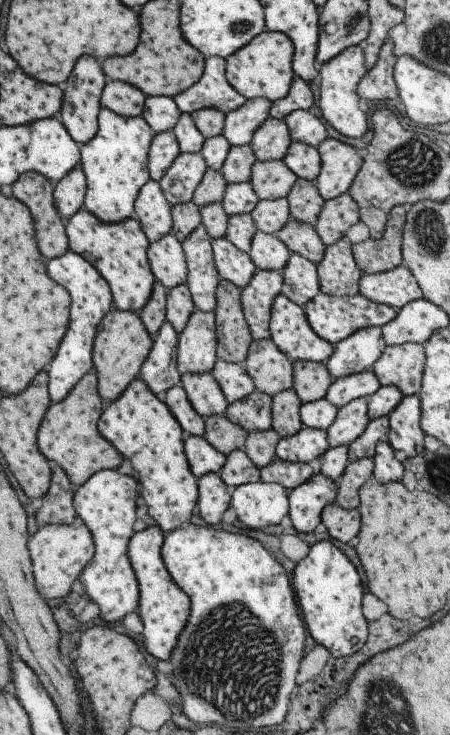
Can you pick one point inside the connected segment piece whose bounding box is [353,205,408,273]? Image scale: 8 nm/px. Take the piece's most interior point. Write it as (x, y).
(373, 256)

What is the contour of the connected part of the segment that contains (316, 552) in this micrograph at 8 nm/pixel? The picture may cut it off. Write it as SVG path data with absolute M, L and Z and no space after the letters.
M317 541L308 556L294 568L293 589L306 620L306 630L318 645L325 646L332 657L354 654L366 644L369 624L362 613L362 578L344 552L332 542Z

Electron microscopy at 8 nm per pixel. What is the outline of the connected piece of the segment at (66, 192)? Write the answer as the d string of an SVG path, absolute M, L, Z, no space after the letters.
M80 165L54 183L53 199L64 220L82 210L85 204L86 178Z

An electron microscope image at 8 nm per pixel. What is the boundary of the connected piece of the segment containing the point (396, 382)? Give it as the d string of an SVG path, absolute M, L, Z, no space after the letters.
M423 343L387 345L373 371L381 385L397 386L403 396L419 395L425 362Z

